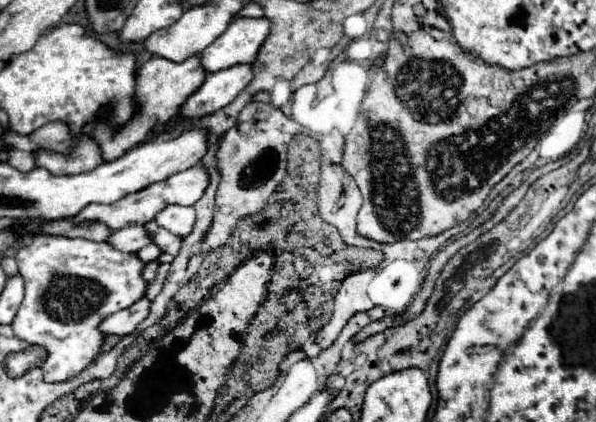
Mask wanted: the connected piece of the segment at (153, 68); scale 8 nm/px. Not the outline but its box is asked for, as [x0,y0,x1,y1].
[84,55,206,161]

